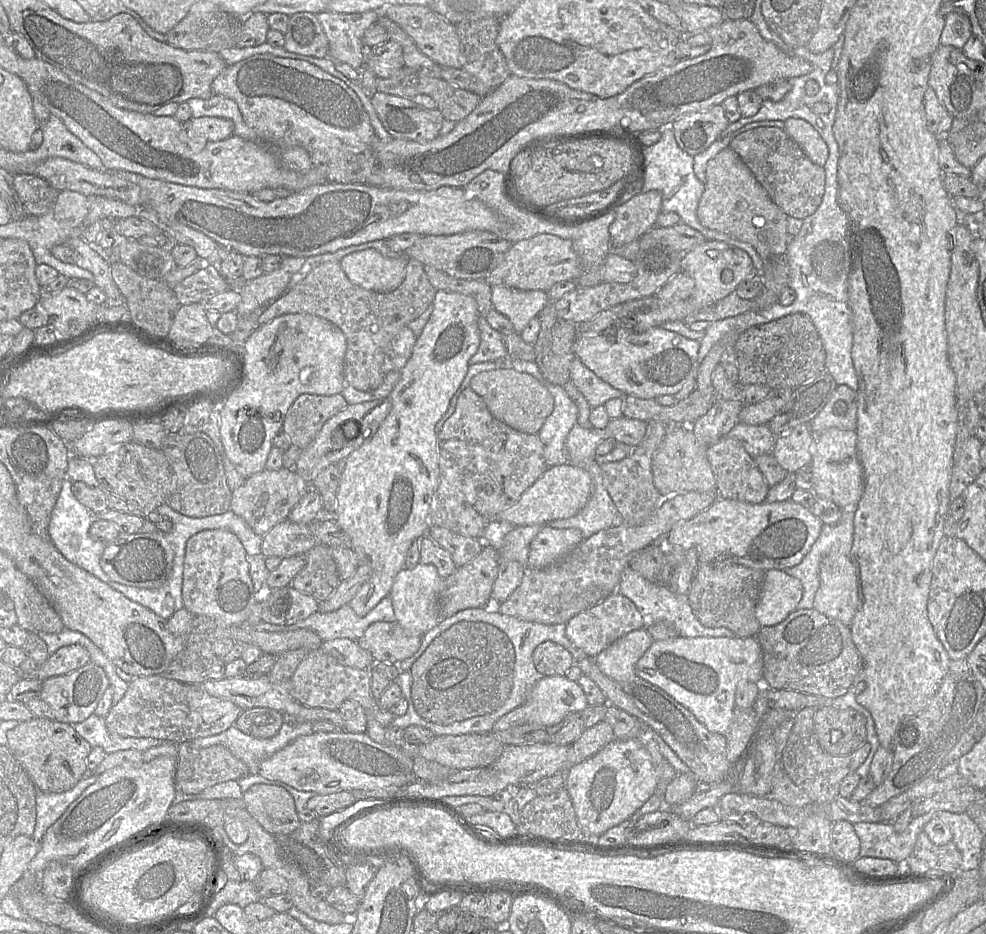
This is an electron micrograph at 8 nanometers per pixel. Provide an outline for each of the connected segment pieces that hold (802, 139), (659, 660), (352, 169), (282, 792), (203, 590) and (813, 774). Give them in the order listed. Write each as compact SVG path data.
M788 118L785 132L803 149L808 158L824 168L829 150L825 141L811 124L800 118Z
M675 637L657 640L636 664L636 675L668 693L710 732L725 735L740 681L762 683L763 652L756 637Z
M256 54L235 64L227 65L212 82L213 94L221 95L233 100L241 112L246 125L258 135L261 143L268 147L299 146L307 150L313 167L323 171L328 183L364 183L368 184L368 177L373 167L373 142L376 138L370 124L369 117L357 95L341 80L333 77L317 66L300 59L283 58L271 54Z
M254 784L243 793L242 803L272 835L291 833L301 825L293 796L282 787Z
M211 529L200 531L188 539L183 566L182 600L193 616L207 616L215 621L216 627L242 626L259 598L256 597L249 575L247 553L235 534L224 529Z
M804 708L795 713L794 726L784 748L780 766L790 779L804 790L816 804L829 803L839 796L842 780L854 773L868 757L871 745L866 742L863 746L848 756L834 757L823 751L814 733L814 715L816 708Z

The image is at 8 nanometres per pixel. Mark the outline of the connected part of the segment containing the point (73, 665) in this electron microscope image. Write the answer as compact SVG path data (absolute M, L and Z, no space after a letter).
M75 644L61 647L38 666L38 680L68 674L90 662L88 651Z

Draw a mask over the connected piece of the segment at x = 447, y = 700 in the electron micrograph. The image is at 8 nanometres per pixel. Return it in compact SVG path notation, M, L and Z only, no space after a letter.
M459 621L451 625L431 641L409 669L416 712L427 721L447 725L497 710L511 692L514 660L511 641L497 627L481 621Z

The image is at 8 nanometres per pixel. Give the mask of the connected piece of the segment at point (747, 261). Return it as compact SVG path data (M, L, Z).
M710 240L683 253L681 271L695 281L695 289L689 297L692 312L698 312L734 293L743 281L757 274L750 256L745 251L724 242Z

